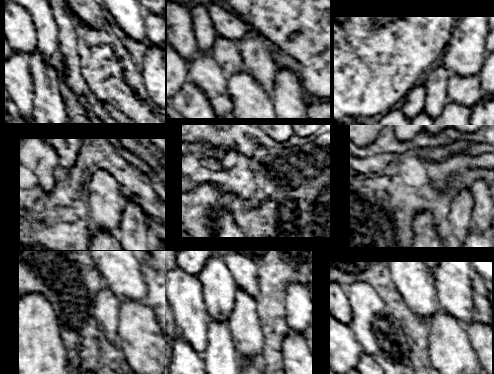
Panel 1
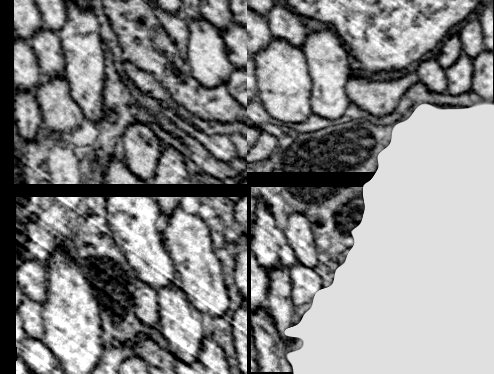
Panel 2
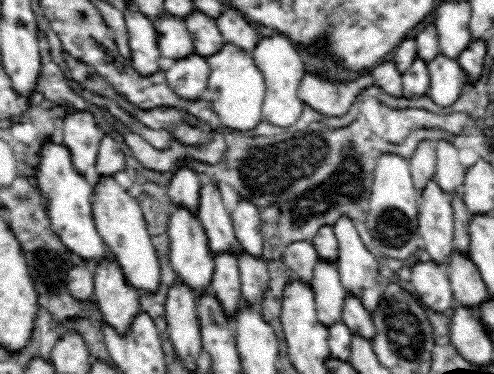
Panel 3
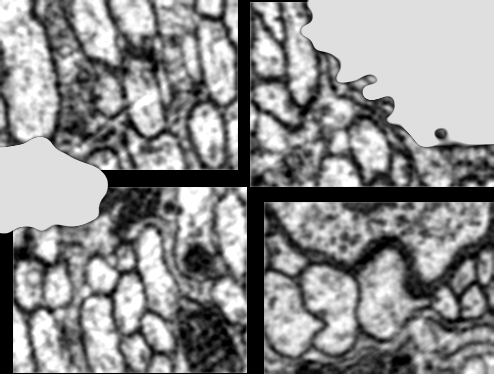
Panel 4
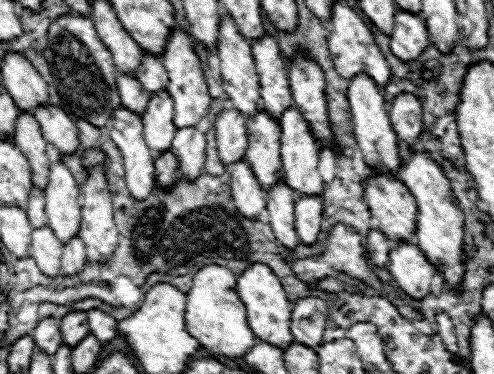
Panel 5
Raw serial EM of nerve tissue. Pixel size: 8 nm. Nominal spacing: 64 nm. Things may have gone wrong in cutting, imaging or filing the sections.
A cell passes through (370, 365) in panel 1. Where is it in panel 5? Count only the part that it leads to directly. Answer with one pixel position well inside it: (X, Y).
(133, 97)

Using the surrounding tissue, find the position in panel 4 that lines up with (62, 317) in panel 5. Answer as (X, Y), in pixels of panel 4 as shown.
(486, 304)

